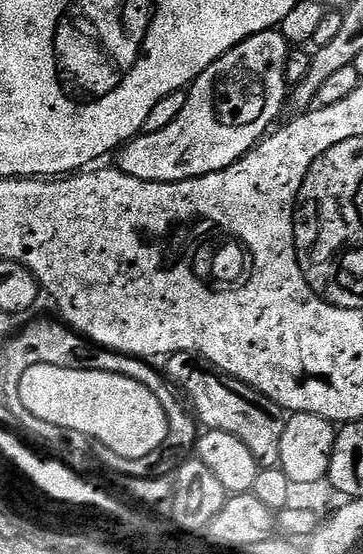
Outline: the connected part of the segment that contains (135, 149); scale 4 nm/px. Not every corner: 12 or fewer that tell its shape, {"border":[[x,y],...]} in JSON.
{"border":[[278,29],[196,76],[161,132],[114,155],[180,182],[229,168],[289,98]]}

